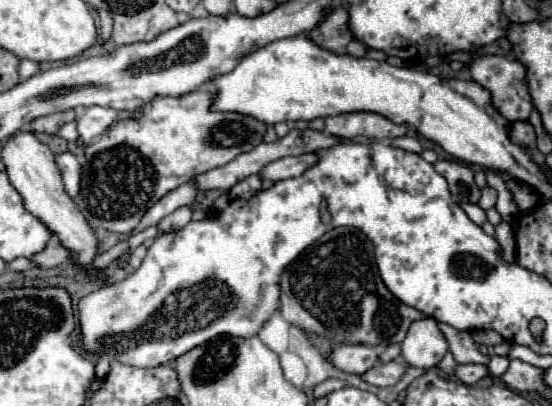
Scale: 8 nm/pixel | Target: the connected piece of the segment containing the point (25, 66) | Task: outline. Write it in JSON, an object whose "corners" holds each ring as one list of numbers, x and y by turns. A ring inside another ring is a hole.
{"corners":[[20,59,18,75,20,75,22,81,28,79,28,77,32,77,32,75,36,75,36,73,38,73,38,63,34,63,34,61,30,61,30,59]]}

